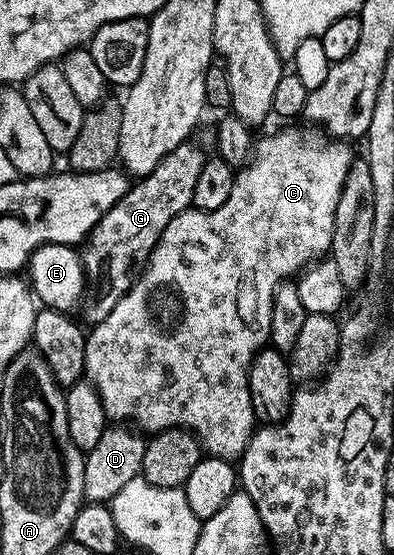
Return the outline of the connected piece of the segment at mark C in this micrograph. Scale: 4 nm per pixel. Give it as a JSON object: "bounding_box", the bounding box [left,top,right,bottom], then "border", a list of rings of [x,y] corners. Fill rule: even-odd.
{"bounding_box":[85,124,353,460],"border":[[[291,124],[288,130],[283,130],[280,134],[271,134],[268,138],[263,138],[254,143],[253,153],[246,166],[242,167],[236,173],[235,183],[233,184],[233,192],[229,192],[229,200],[225,200],[225,204],[221,204],[221,208],[216,210],[196,210],[188,208],[180,212],[177,216],[173,216],[173,220],[169,220],[169,224],[165,228],[165,232],[161,232],[161,240],[157,240],[157,244],[153,248],[153,252],[145,260],[145,265],[140,269],[135,282],[131,286],[131,290],[125,296],[121,296],[121,300],[117,300],[117,308],[113,308],[113,312],[109,312],[109,316],[105,316],[105,320],[94,323],[90,327],[87,334],[87,343],[85,344],[85,378],[94,386],[95,391],[101,396],[101,404],[105,408],[108,419],[115,424],[134,424],[140,431],[143,432],[158,432],[161,430],[168,430],[174,426],[182,426],[183,429],[191,431],[196,438],[199,439],[200,447],[210,457],[226,458],[228,460],[238,460],[243,457],[245,448],[249,444],[252,434],[257,429],[257,419],[253,412],[253,400],[249,400],[249,368],[251,361],[255,359],[256,354],[268,345],[271,336],[271,313],[273,312],[273,298],[275,296],[275,289],[279,287],[281,282],[294,279],[296,275],[307,269],[312,262],[322,259],[324,255],[331,249],[331,241],[333,240],[333,216],[337,212],[337,200],[341,200],[341,188],[345,188],[345,176],[349,176],[349,168],[353,161],[353,153],[346,141],[336,140],[328,136],[322,129],[307,128],[311,130],[302,130],[301,127],[295,126],[299,124]]]}

